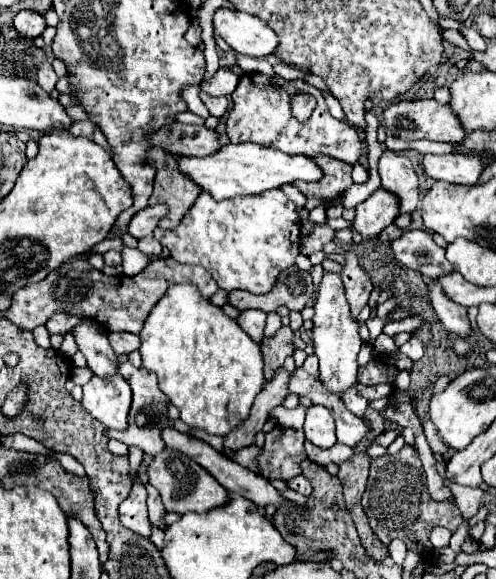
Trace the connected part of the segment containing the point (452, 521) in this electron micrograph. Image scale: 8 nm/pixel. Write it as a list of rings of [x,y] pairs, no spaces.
[[[405,444],[395,456],[381,456],[371,460],[371,472],[367,490],[363,494],[363,508],[367,512],[369,524],[373,532],[381,538],[383,544],[389,544],[395,538],[401,538],[409,550],[417,552],[425,560],[431,560],[433,546],[429,542],[429,534],[435,526],[445,526],[451,532],[463,522],[461,512],[457,510],[455,500],[435,502],[427,492],[423,464],[419,460],[419,452],[415,446]]]

